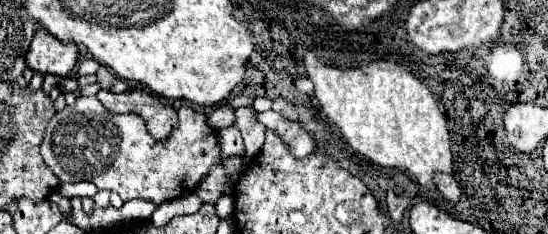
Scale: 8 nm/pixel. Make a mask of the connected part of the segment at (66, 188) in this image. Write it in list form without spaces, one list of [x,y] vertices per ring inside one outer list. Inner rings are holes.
[[[60,183],[60,187],[56,189],[62,197],[72,199],[72,197],[94,197],[98,193],[98,189],[94,187],[94,183]]]

